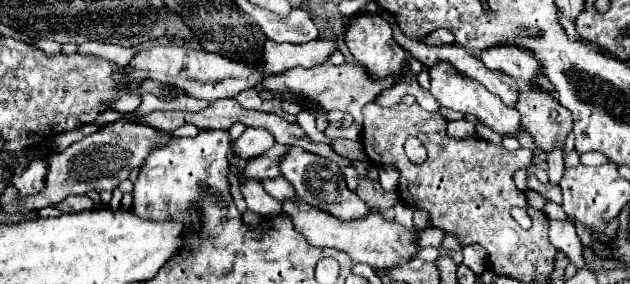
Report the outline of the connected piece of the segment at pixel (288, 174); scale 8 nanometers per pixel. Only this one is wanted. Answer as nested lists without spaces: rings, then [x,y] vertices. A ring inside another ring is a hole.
[[[291,147],[289,153],[281,161],[281,175],[295,187],[295,193],[299,195],[299,199],[307,201],[309,205],[323,209],[323,211],[327,211],[335,217],[341,217],[341,219],[363,217],[365,213],[369,213],[369,207],[355,193],[351,193],[347,189],[343,173],[335,171],[333,163],[335,161],[321,157],[321,155],[315,155],[315,153],[309,153],[301,147]]]

